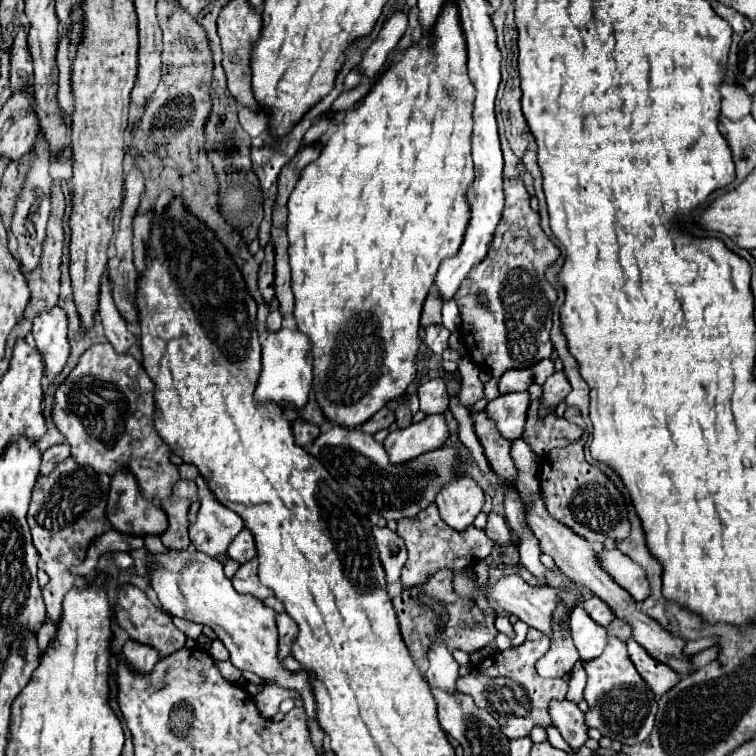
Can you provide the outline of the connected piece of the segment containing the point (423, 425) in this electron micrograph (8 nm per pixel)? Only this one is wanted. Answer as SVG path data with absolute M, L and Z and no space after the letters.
M439 413L427 415L419 423L411 423L405 429L389 433L383 445L391 457L391 463L403 463L415 459L415 455L419 457L425 451L439 449L449 435L445 413Z

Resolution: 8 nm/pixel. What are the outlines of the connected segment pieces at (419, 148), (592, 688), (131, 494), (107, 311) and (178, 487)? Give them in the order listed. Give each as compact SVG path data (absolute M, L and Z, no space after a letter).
M447 3L435 29L431 33L431 45L413 45L403 51L391 67L387 67L381 77L375 81L363 103L347 111L343 121L337 125L337 131L325 143L317 161L307 165L289 197L289 257L291 257L291 287L295 295L295 321L297 329L303 331L313 343L313 393L321 407L321 413L327 421L333 421L343 427L359 427L369 421L387 401L393 401L405 393L409 383L417 375L417 355L419 355L419 319L425 297L435 281L435 273L443 259L453 257L463 243L463 233L469 221L467 209L467 187L473 181L473 159L471 159L471 129L473 129L473 97L475 87L467 77L467 49L463 47L463 31L459 29L459 17L453 3Z
M615 635L607 637L607 649L583 663L587 671L587 689L585 689L585 701L589 703L587 711L587 725L601 731L601 735L619 741L623 745L635 745L649 737L653 729L653 721L657 715L657 699L651 693L649 685L641 679L637 673L633 661L629 659L627 645L619 641Z
M129 469L111 477L107 519L117 531L127 535L161 535L167 529L165 511L141 495Z
M105 281L101 285L101 297L99 297L99 311L101 311L101 323L105 327L107 341L115 347L117 353L125 353L127 347L135 345L135 335L127 329L125 319L119 315L113 299L111 299L111 283Z
M179 479L175 485L173 485L173 497L187 497L187 499L193 499L195 493L197 493L197 487L195 487L195 481L183 481Z

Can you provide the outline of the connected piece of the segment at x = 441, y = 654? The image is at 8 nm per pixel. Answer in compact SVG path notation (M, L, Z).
M433 641L427 651L427 659L429 659L429 669L425 673L427 683L445 687L449 689L449 693L455 693L455 681L459 677L457 673L459 663L453 659L447 645L441 641Z

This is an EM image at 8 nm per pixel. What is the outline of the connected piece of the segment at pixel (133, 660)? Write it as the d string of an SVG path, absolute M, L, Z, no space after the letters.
M129 639L123 645L121 653L123 653L125 661L139 673L149 673L153 669L153 665L159 661L157 649L151 649L151 645L145 645L145 643L139 643L133 639Z

